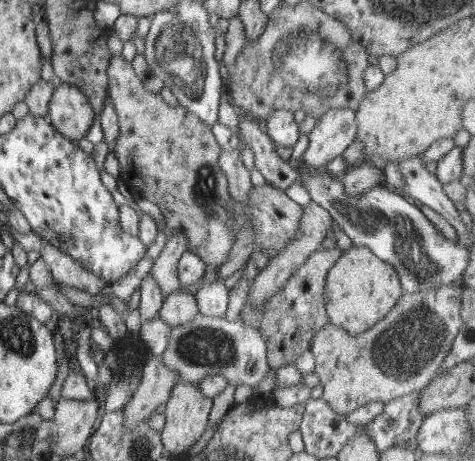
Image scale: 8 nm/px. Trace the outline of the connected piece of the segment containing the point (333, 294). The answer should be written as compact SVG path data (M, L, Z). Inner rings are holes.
M353 246L342 253L328 272L324 308L330 324L349 334L361 334L384 319L402 295L398 272L371 250Z

